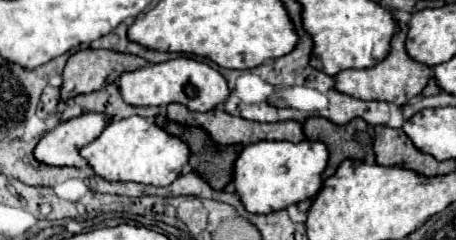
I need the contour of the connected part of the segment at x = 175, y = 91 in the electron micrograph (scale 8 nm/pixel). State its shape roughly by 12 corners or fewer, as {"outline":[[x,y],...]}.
{"outline":[[178,57],[124,73],[128,105],[202,113],[230,95],[216,69]]}

